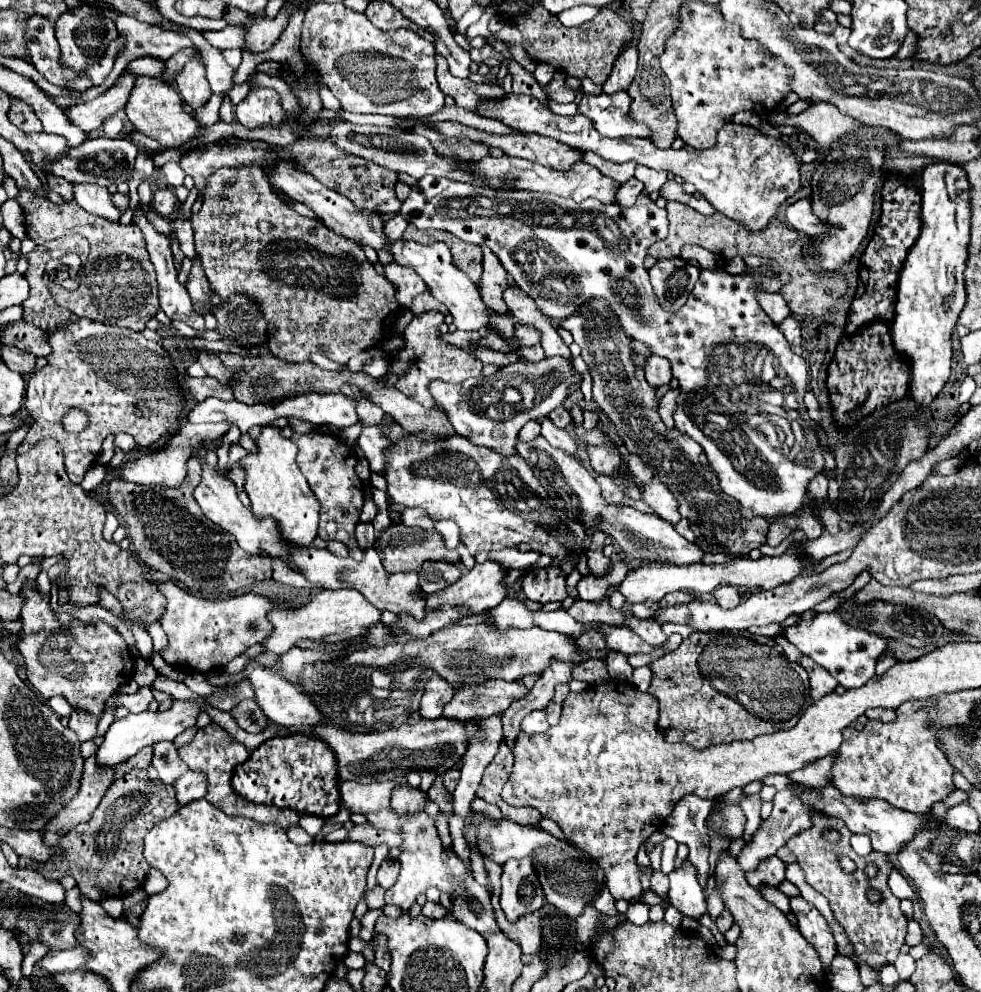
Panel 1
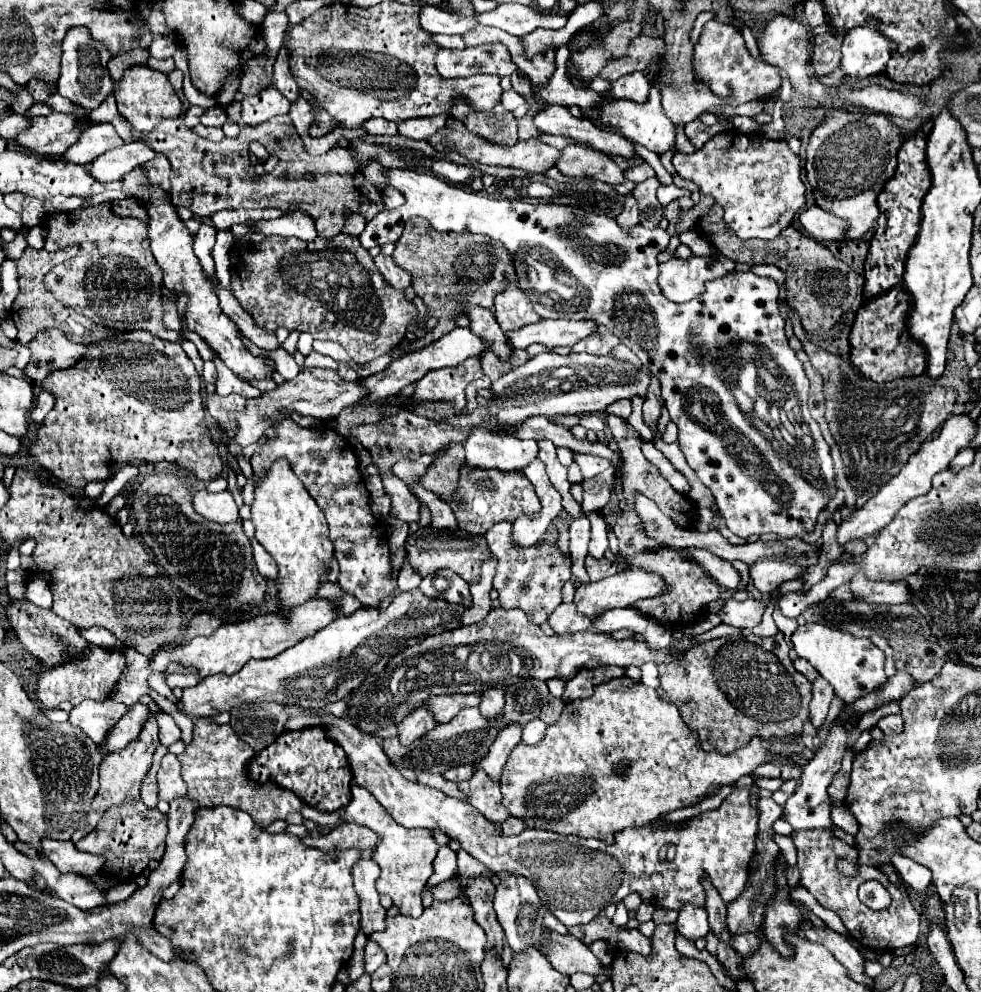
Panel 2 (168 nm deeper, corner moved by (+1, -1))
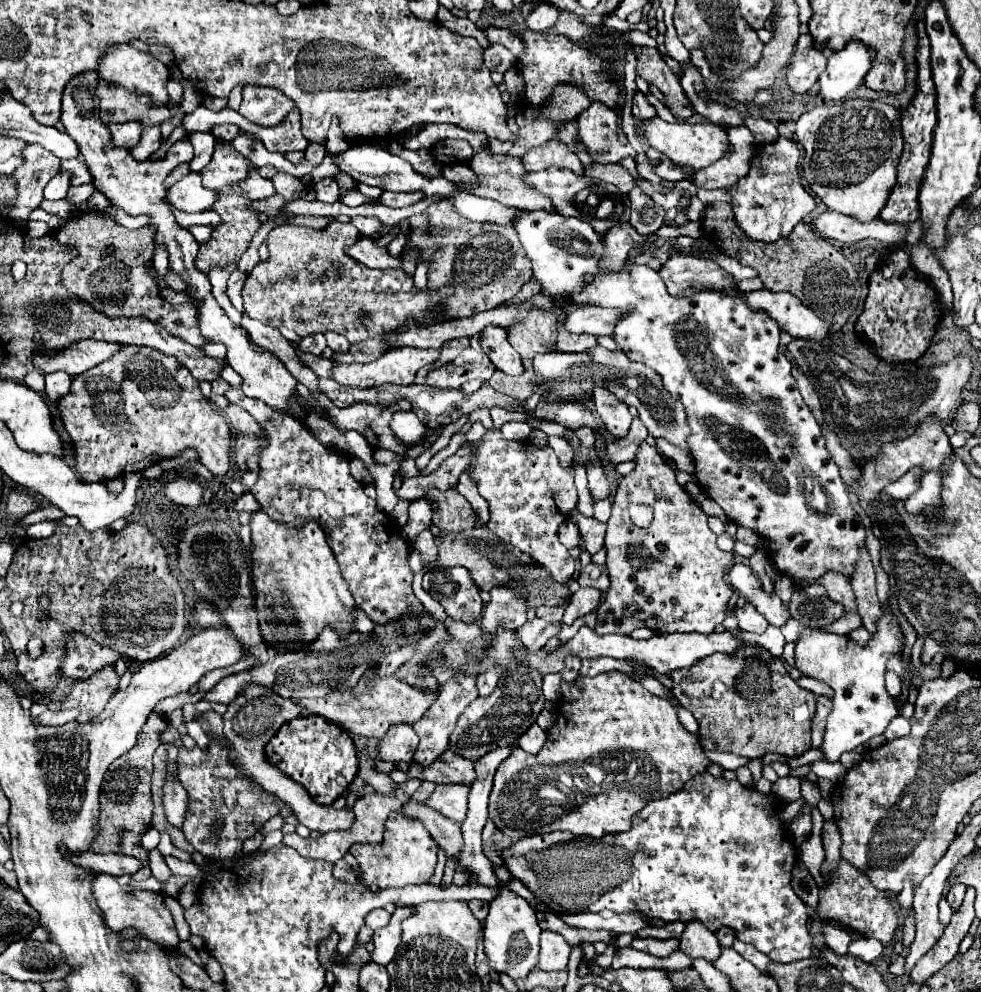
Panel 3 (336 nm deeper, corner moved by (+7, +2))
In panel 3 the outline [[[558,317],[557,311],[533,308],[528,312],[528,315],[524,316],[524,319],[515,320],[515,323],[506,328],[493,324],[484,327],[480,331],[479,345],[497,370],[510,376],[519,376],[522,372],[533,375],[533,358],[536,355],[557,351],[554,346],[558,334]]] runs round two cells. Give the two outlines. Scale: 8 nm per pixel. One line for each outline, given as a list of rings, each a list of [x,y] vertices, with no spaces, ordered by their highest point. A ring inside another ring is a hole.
[[[533,308],[524,319],[506,327],[507,341],[519,353],[523,373],[533,375],[532,360],[536,355],[556,352],[557,320],[559,313],[548,309]]]
[[[489,324],[480,333],[479,345],[495,368],[507,375],[519,376],[524,366],[519,353],[507,341],[506,328]]]

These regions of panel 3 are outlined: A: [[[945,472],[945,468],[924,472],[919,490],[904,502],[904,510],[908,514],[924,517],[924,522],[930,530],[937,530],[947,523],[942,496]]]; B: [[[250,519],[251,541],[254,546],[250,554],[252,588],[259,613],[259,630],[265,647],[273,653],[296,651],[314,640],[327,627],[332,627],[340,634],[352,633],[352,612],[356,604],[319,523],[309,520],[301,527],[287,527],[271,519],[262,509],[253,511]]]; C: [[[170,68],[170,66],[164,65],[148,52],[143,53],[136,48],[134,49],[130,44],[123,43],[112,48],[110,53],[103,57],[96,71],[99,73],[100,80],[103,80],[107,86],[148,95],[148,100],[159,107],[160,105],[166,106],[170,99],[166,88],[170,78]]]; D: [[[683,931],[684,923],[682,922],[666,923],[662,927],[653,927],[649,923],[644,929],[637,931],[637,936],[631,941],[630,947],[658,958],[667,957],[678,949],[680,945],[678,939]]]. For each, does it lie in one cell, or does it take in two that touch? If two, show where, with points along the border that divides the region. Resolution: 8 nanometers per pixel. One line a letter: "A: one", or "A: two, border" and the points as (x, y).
A: one
B: one
C: one
D: two, border (637, 936), (662, 939), (674, 937), (677, 940)

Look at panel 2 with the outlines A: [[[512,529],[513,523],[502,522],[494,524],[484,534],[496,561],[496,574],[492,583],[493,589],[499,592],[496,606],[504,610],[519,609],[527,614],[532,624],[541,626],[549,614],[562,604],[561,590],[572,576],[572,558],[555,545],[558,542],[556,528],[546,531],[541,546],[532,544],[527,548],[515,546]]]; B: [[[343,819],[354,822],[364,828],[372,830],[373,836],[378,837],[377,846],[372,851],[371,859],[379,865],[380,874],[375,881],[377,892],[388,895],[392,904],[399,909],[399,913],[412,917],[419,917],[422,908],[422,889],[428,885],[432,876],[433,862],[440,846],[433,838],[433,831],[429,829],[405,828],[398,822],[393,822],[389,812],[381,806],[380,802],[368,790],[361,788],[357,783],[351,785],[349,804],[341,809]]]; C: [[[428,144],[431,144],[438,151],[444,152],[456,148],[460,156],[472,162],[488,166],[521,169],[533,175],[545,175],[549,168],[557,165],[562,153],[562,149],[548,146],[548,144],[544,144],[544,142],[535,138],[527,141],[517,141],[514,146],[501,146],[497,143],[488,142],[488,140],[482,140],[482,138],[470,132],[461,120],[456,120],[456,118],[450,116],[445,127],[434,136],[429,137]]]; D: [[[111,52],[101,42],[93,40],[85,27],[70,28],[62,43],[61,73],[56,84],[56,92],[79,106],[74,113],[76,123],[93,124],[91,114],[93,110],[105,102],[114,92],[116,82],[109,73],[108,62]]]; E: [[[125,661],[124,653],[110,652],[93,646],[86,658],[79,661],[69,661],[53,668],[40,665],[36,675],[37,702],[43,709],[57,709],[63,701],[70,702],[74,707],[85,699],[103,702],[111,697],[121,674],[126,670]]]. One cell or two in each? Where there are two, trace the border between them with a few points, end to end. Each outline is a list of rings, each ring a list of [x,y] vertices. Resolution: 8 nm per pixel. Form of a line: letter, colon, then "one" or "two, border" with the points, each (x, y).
A: one
B: one
C: one
D: one
E: one

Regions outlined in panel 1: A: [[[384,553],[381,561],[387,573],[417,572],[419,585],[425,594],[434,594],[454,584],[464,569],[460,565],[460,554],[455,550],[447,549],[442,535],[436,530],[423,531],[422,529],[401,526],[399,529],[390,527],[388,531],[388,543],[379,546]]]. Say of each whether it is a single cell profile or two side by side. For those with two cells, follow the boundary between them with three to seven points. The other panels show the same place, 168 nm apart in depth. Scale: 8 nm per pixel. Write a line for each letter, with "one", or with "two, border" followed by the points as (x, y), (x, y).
A: two, border (459, 564), (445, 560), (427, 560), (417, 572)

